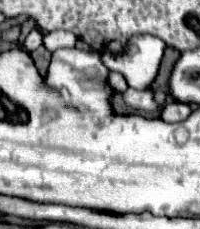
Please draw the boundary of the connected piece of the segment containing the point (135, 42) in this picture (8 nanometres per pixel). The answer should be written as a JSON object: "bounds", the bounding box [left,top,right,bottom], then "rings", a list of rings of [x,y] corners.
{"bounds":[100,35,164,89],"rings":[[[132,35],[122,53],[102,51],[100,59],[108,71],[122,73],[130,87],[148,89],[158,73],[164,49],[164,41],[154,35]]]}

